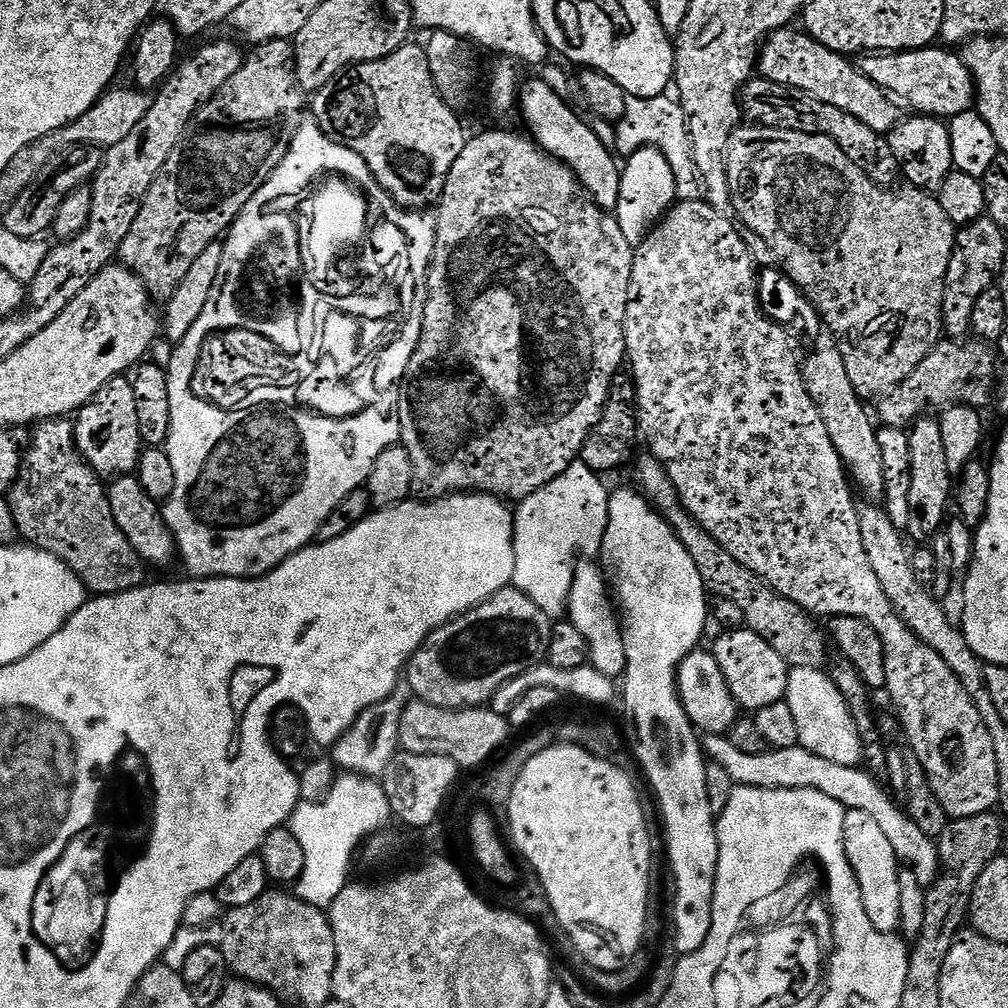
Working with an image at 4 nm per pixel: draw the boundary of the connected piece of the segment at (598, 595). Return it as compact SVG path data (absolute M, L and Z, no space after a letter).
M599 563L584 564L581 568L579 565L573 571L566 612L571 624L586 638L592 667L613 678L623 677L625 654L622 624L610 599L610 585Z

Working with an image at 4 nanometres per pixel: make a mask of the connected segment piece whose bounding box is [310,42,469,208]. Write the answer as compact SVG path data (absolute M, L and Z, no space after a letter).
M406 42L398 50L394 50L388 56L378 58L374 62L366 62L365 64L355 65L335 76L330 82L326 82L326 86L322 86L314 93L310 100L310 108L312 104L312 112L316 115L315 123L320 127L325 136L331 136L337 141L343 142L349 148L359 153L363 157L366 166L376 175L376 180L401 204L404 208L424 208L427 204L435 205L440 199L440 194L444 190L444 183L450 174L450 166L454 166L454 162L458 162L458 154L462 154L462 150L468 145L469 137L464 136L464 128L460 125L461 117L449 108L448 103L438 94L434 78L430 74L430 62L428 61L428 53L423 47L420 48L413 42Z

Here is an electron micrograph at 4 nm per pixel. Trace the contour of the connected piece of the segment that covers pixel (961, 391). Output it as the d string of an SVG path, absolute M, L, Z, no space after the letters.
M941 339L932 352L926 354L926 358L922 358L922 362L918 362L918 366L905 380L888 389L887 392L879 397L880 405L876 408L877 414L880 415L881 421L879 423L885 428L907 429L927 413L924 412L927 408L943 410L957 404L967 404L969 408L983 409L983 404L987 400L989 403L990 397L994 392L994 373L998 368L998 356L993 349L991 352L987 348L989 345L983 339L971 339L964 341Z

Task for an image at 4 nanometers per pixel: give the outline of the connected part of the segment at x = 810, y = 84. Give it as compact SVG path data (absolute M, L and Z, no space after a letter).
M792 26L782 28L763 41L758 52L759 75L772 83L812 93L814 98L854 114L854 117L860 118L879 134L891 132L901 119L902 113L888 93L874 86L874 82L870 82L870 78L866 78L866 74L862 74L853 61L852 64L848 61L851 59L847 55L830 50L806 32L795 32L794 29Z

